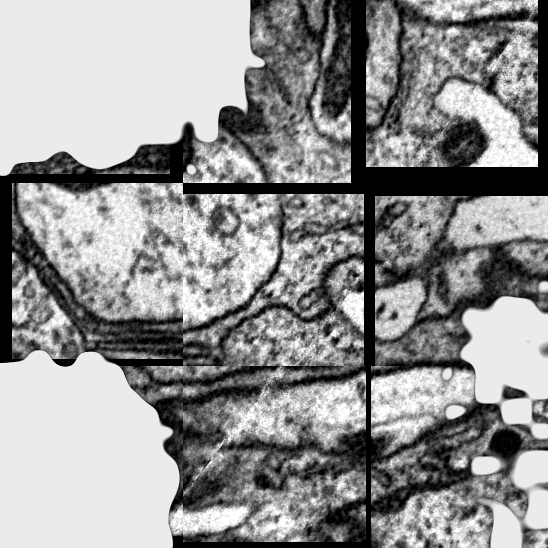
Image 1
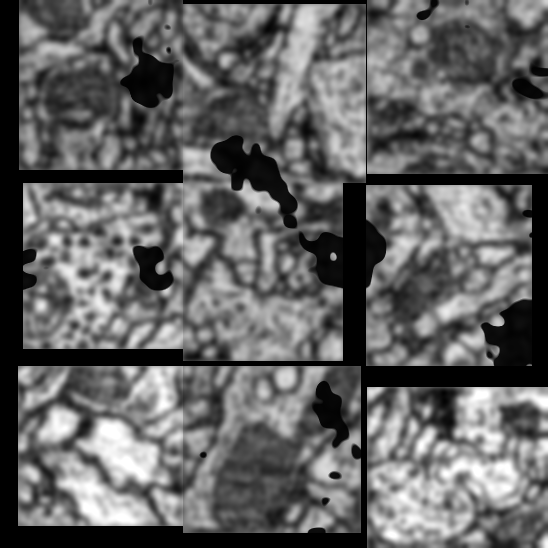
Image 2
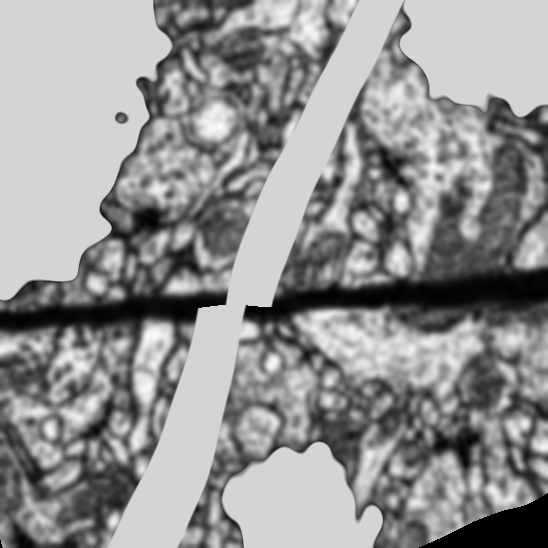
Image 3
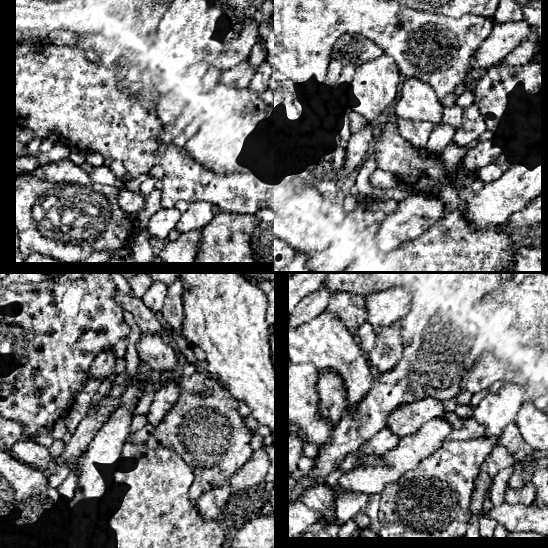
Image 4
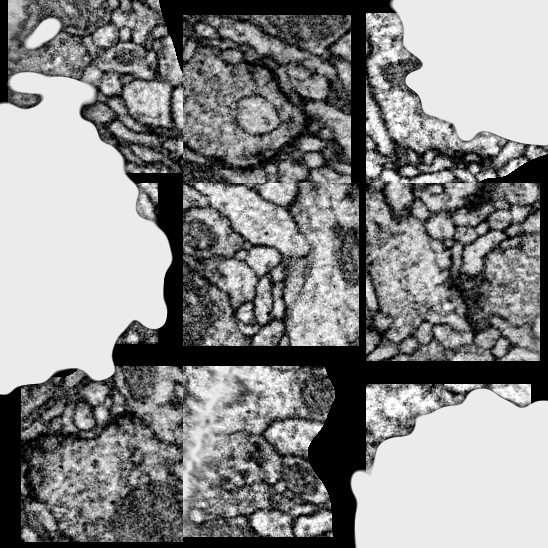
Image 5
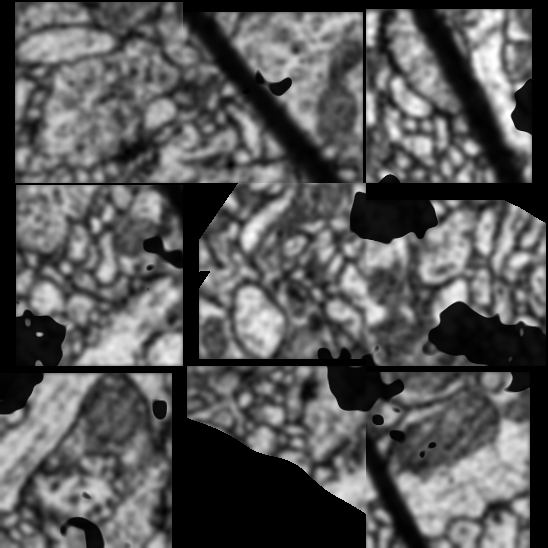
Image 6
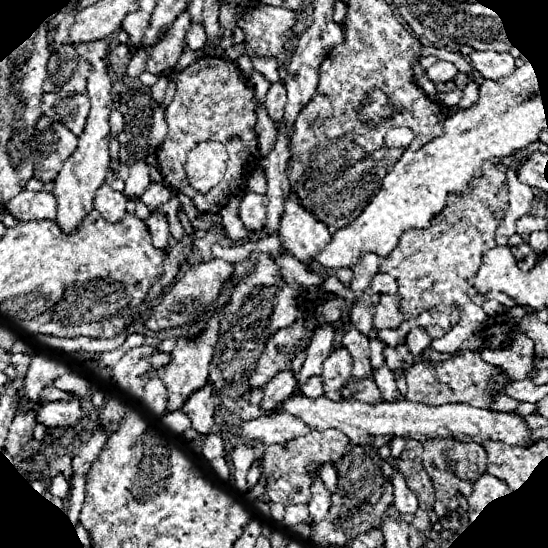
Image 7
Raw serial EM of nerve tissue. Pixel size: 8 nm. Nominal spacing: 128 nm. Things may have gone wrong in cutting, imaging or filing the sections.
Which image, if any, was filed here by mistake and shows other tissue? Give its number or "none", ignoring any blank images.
1

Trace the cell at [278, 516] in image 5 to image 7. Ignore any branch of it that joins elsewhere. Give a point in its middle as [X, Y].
[404, 501]

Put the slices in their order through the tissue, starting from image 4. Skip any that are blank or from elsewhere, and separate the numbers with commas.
4, 2, 3, 6, 7, 5

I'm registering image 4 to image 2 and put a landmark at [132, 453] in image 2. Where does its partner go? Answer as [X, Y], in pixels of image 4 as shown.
[304, 319]

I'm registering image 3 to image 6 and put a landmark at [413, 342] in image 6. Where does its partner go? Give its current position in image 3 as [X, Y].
[458, 263]

